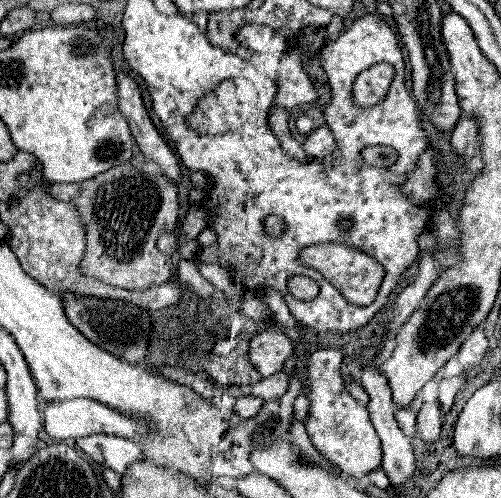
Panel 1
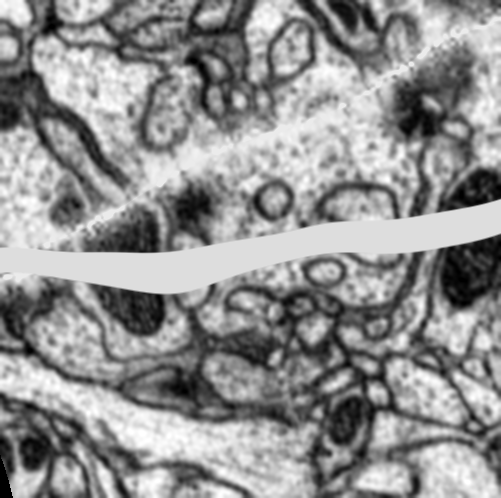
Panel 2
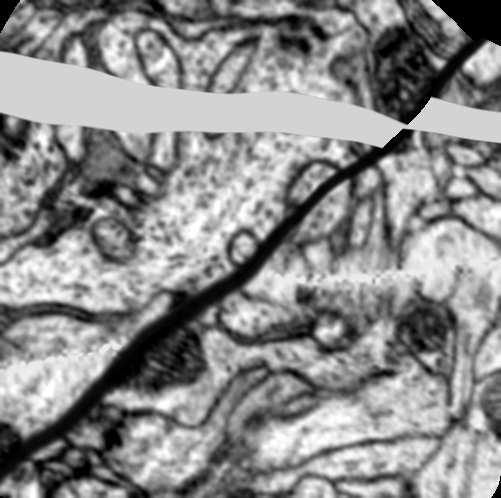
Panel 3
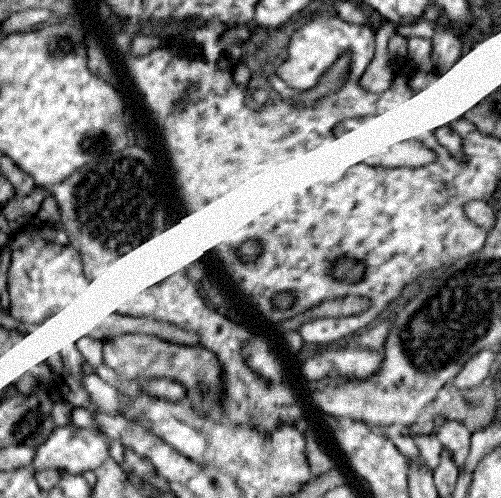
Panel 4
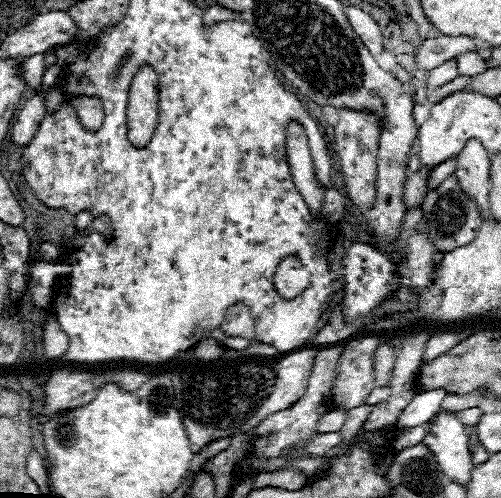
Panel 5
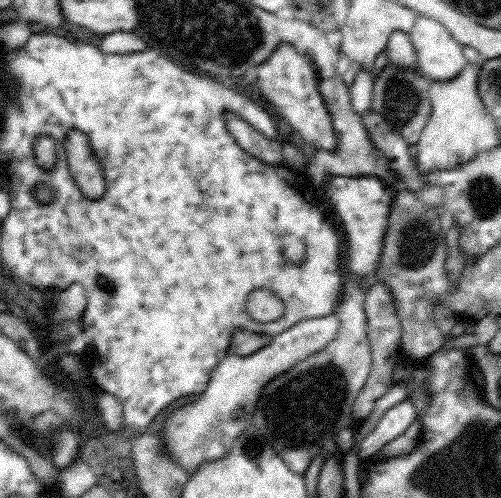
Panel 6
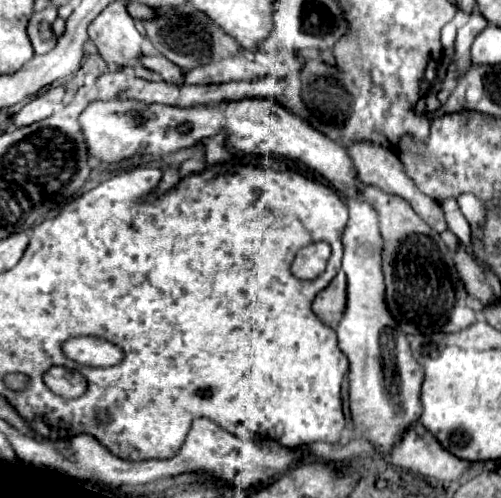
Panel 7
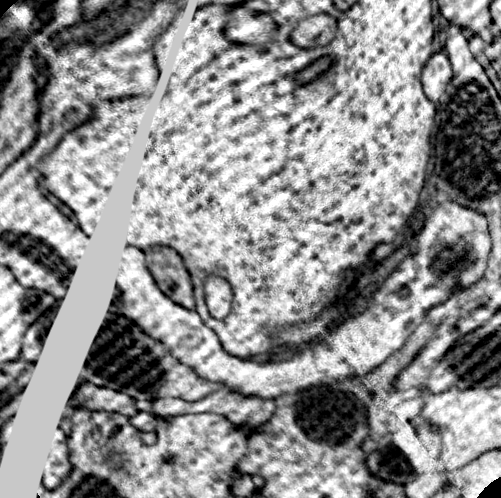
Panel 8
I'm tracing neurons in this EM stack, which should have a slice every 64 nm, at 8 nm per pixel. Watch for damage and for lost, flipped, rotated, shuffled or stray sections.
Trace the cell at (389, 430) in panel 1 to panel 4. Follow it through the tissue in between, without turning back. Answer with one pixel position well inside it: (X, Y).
(425, 497)

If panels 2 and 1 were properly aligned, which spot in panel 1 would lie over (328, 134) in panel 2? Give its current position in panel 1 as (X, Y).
(350, 188)

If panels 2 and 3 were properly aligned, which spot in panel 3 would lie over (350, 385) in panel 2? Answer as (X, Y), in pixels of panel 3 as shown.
(401, 302)

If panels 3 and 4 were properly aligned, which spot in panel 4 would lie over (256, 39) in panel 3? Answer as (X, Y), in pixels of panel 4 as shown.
(422, 158)

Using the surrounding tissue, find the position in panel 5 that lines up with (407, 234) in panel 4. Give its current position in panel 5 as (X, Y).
(226, 94)

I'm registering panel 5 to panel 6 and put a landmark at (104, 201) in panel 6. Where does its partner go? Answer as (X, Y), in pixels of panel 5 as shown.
(143, 148)

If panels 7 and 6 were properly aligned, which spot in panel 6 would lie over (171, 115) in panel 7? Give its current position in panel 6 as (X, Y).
(327, 113)

